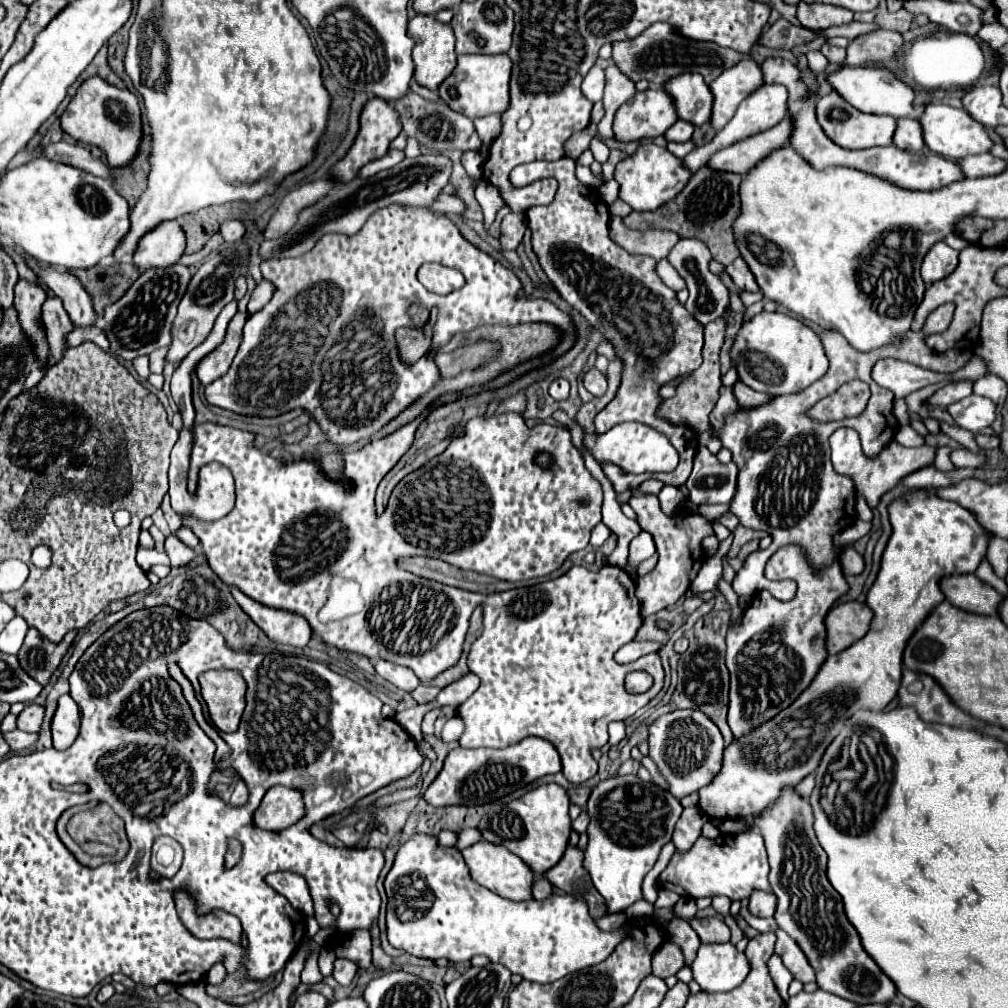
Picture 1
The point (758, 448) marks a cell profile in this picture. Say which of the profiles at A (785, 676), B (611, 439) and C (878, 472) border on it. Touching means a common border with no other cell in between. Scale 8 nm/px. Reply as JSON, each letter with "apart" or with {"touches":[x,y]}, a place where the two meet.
{"A":{"touches":[803,554]},"B":"apart","C":{"touches":[861,448]}}

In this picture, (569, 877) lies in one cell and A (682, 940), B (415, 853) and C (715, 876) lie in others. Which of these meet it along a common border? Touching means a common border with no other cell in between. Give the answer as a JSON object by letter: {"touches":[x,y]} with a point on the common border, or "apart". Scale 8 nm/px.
{"A":"apart","B":{"touches":[585,902]},"C":"apart"}

